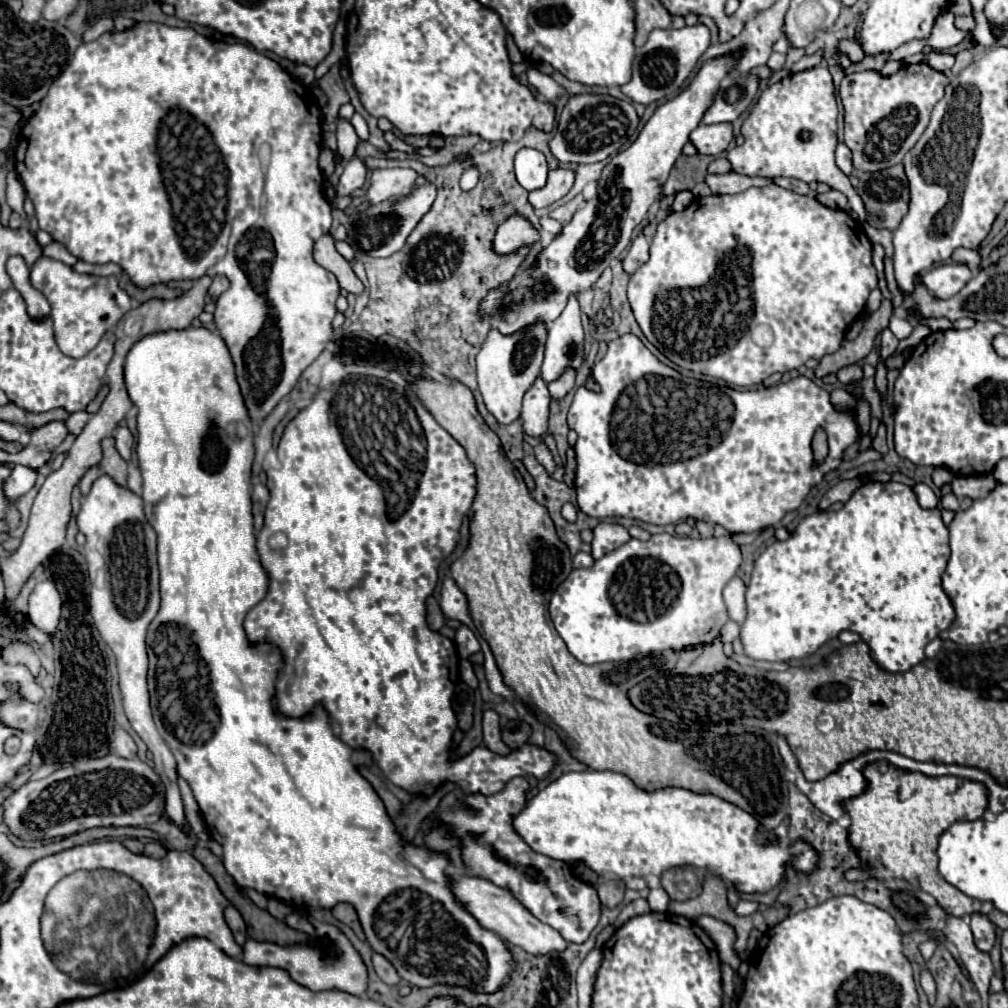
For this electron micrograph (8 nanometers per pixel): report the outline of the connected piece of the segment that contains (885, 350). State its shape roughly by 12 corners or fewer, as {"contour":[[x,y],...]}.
{"contour":[[886,328],[880,334],[880,356],[886,360],[898,348],[898,338]]}

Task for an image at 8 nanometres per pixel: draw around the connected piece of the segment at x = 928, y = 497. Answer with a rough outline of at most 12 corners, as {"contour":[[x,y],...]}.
{"contour":[[916,484],[922,508],[938,508],[938,498],[926,484]]}

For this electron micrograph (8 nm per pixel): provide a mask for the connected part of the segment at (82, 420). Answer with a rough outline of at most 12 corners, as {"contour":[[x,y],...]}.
{"contour":[[72,412],[66,420],[70,434],[78,436],[86,426],[88,412]]}

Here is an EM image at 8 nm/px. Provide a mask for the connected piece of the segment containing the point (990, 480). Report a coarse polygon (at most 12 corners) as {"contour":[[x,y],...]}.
{"contour":[[956,476],[956,498],[984,498],[996,486],[988,476]]}

